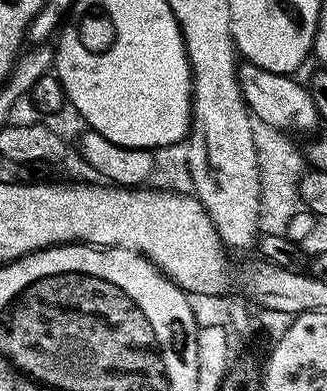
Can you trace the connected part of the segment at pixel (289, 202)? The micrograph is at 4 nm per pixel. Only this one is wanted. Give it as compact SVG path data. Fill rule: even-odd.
M255 122L254 136L256 137L257 163L261 171L262 214L260 227L263 234L270 236L285 236L289 222L299 212L300 182L308 169L305 154L288 143L287 136L265 125Z

